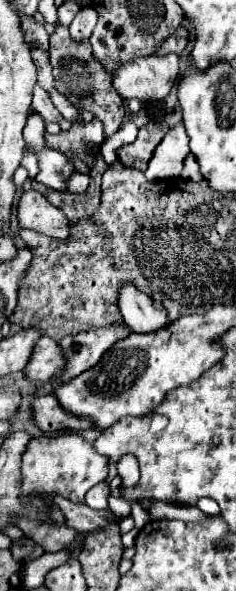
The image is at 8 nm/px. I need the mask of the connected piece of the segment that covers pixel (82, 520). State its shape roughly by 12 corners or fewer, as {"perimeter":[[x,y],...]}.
{"perimeter":[[53,496],[65,526],[91,532],[115,522],[107,510],[91,510]]}

